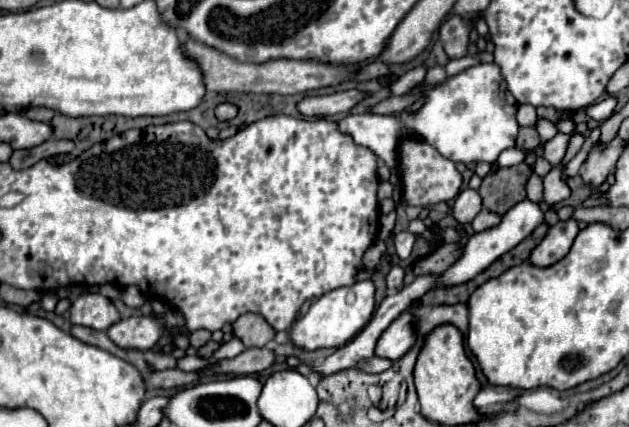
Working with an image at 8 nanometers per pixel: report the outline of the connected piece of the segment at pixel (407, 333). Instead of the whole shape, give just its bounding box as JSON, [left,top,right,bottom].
[376,312,414,360]

